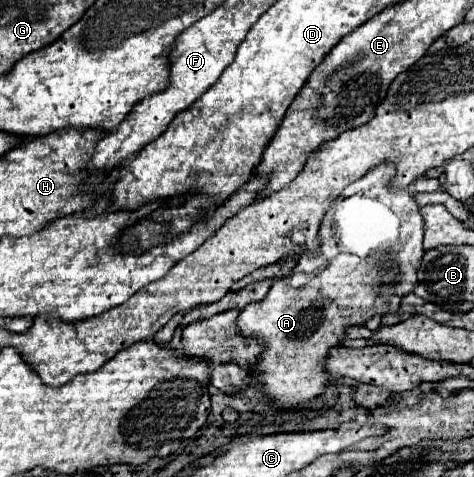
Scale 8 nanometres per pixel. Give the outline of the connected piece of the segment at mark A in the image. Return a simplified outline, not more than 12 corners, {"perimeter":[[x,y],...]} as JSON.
{"perimeter":[[393,164],[323,216],[323,252],[249,304],[281,408],[325,392],[349,326],[417,286],[423,220]]}

